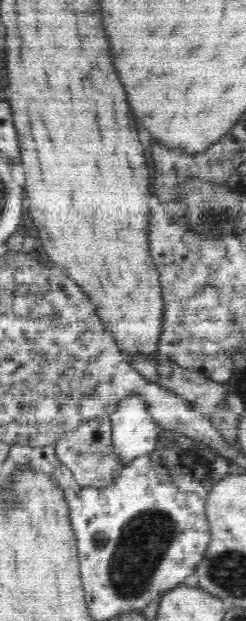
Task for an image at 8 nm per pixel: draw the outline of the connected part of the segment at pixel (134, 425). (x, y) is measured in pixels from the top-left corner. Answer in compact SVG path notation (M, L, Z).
M131 393L119 401L110 419L116 456L123 458L125 466L154 452L159 441L160 427L149 414L147 401L139 393Z

